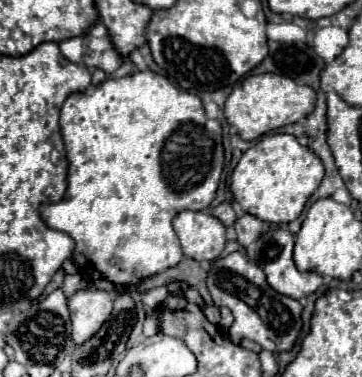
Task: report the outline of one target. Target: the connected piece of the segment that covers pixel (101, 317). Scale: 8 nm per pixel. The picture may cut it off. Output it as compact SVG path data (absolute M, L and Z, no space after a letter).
M97 289L77 291L69 299L75 345L83 345L85 341L89 341L107 321L111 309L113 309L113 295L109 295L107 291L97 291Z

